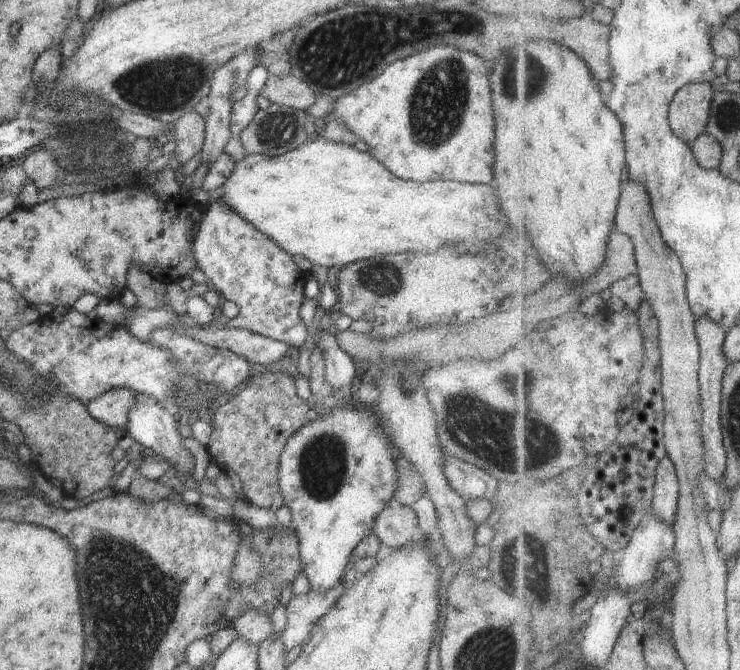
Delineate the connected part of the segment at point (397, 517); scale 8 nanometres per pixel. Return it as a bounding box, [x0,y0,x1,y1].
[372,503,420,549]

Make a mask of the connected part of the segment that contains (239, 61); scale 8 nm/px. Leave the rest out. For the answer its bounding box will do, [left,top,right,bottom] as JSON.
[201,48,263,169]

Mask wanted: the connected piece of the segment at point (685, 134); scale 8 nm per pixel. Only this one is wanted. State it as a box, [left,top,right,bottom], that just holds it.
[669,83,715,146]

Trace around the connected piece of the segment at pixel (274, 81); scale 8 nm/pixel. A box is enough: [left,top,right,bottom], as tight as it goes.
[260,74,317,111]

